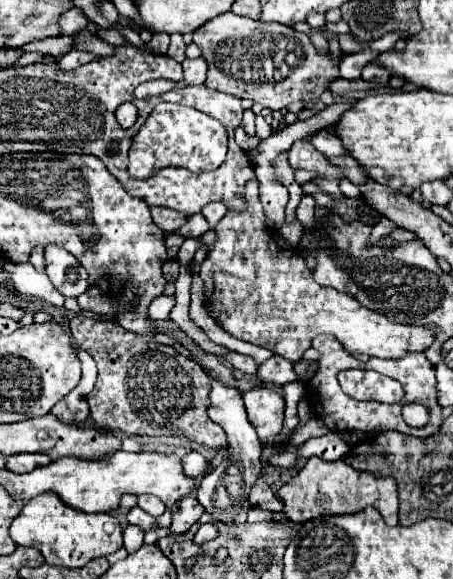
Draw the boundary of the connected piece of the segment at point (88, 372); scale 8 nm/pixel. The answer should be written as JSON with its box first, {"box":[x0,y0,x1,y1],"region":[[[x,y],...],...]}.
{"box":[50,349,98,425],"region":[[[76,349],[76,355],[78,355],[78,359],[82,363],[82,379],[68,393],[68,397],[60,399],[52,407],[52,411],[50,411],[56,419],[60,419],[62,423],[70,423],[70,425],[78,425],[78,423],[84,423],[88,419],[88,403],[86,403],[86,397],[94,389],[96,373],[98,373],[94,359],[86,351]]]}

